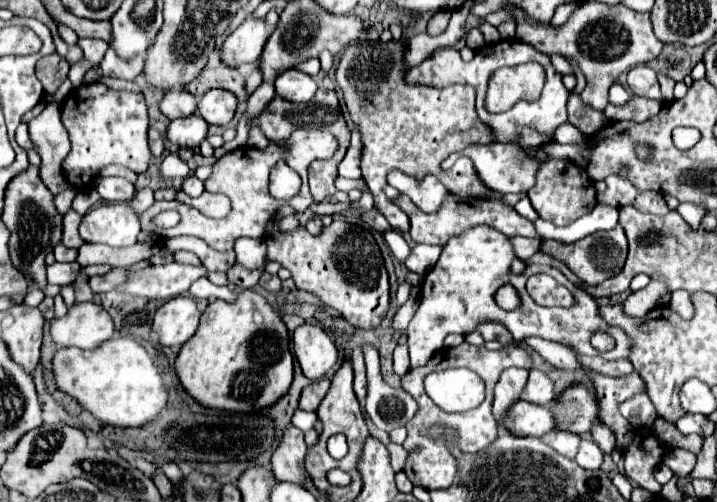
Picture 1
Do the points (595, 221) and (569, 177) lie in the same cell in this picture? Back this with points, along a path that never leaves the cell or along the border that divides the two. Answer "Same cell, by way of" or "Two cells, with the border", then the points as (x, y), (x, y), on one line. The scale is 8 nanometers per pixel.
Two cells, with the border (540, 218), (558, 226), (567, 226), (574, 223), (579, 217), (591, 213), (598, 203)

